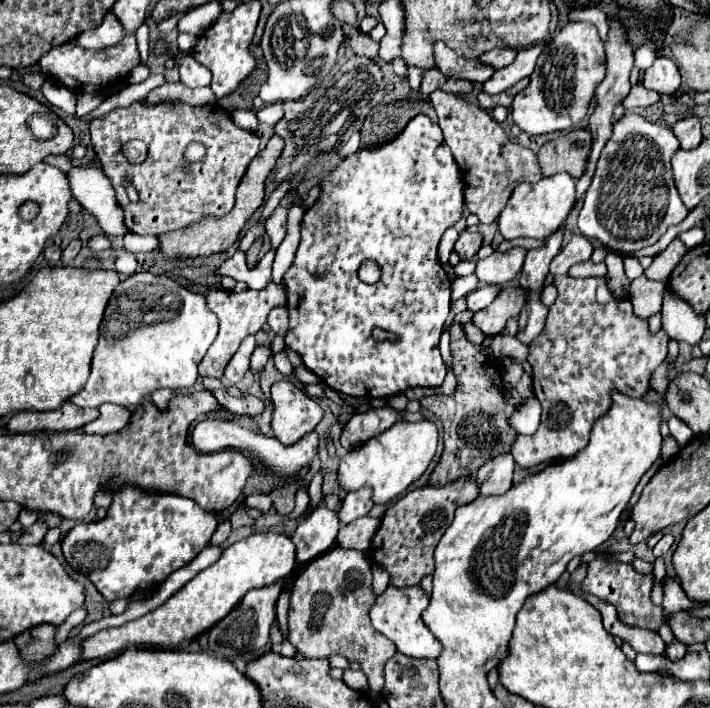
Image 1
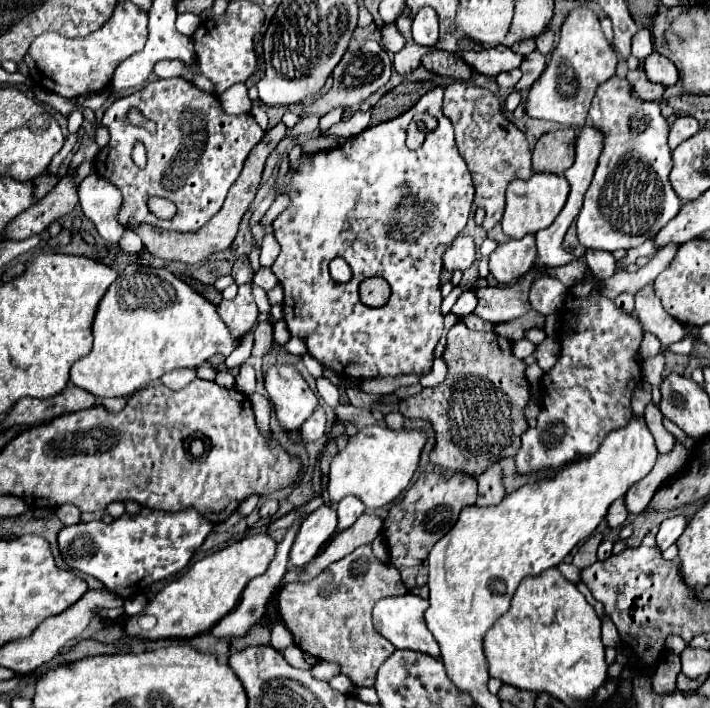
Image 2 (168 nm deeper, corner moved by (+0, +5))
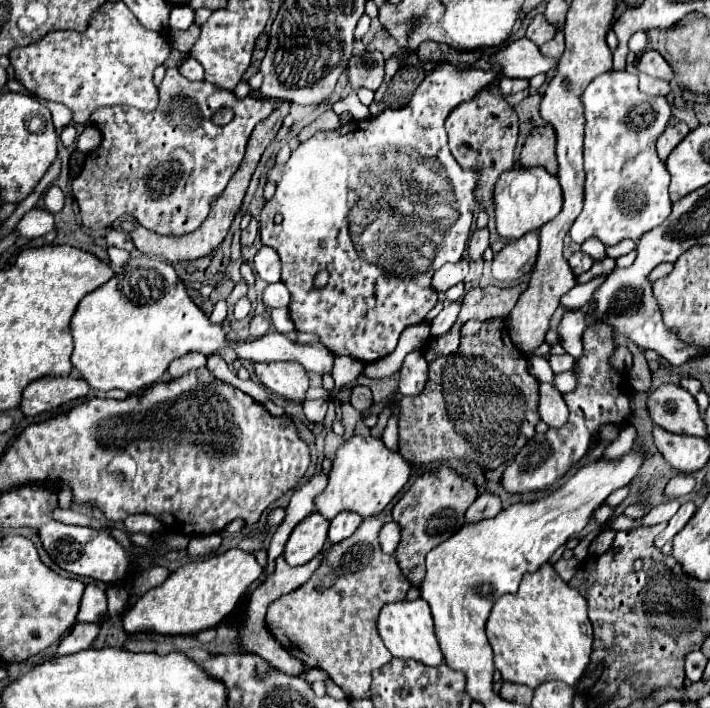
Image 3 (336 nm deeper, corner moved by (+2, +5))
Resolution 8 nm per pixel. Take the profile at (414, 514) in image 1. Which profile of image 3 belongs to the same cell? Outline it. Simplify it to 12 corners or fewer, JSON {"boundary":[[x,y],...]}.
{"boundary":[[451,467],[421,475],[393,509],[395,551],[417,587],[425,555],[465,525],[479,489]]}

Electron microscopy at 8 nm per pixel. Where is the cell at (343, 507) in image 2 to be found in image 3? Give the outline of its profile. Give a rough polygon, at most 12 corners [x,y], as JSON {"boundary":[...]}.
{"boundary":[[347,511],[333,517],[329,543],[351,537],[361,515]]}

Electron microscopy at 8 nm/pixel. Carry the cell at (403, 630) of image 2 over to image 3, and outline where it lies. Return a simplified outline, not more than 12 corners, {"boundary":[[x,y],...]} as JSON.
{"boundary":[[423,599],[385,605],[379,633],[393,657],[441,665]]}

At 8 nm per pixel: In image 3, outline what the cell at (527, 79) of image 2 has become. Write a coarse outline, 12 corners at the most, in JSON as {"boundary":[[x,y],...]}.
{"boundary":[[561,31],[549,43],[541,45],[541,53],[559,59],[565,51]]}

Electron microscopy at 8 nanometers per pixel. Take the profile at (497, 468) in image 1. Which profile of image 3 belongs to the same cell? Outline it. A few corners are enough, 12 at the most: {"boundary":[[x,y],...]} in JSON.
{"boundary":[[481,493],[467,509],[467,523],[491,519],[501,511],[501,499]]}

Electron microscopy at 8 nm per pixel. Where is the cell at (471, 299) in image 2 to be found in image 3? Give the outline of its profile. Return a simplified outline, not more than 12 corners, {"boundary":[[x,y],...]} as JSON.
{"boundary":[[449,303],[431,321],[431,337],[447,333],[459,311],[459,303]]}

